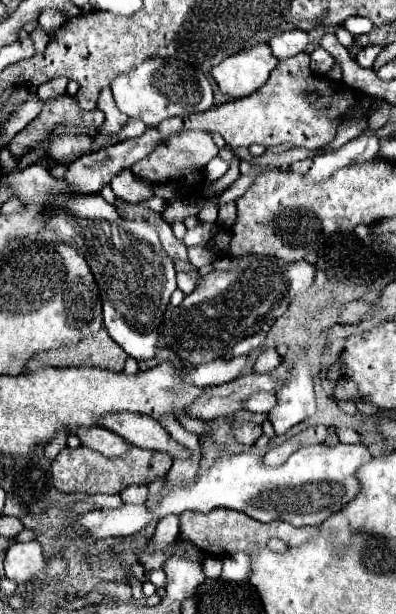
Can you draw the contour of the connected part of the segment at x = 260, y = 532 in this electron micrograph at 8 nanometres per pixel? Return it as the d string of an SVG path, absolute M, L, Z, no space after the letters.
M212 510L209 513L186 511L180 516L179 537L196 544L200 550L210 552L212 556L226 556L222 552L234 554L234 552L250 552L254 546L266 544L270 538L280 538L288 546L300 546L302 542L310 540L310 534L314 534L314 526L302 526L296 528L288 522L258 522L246 514L238 514L236 510Z

